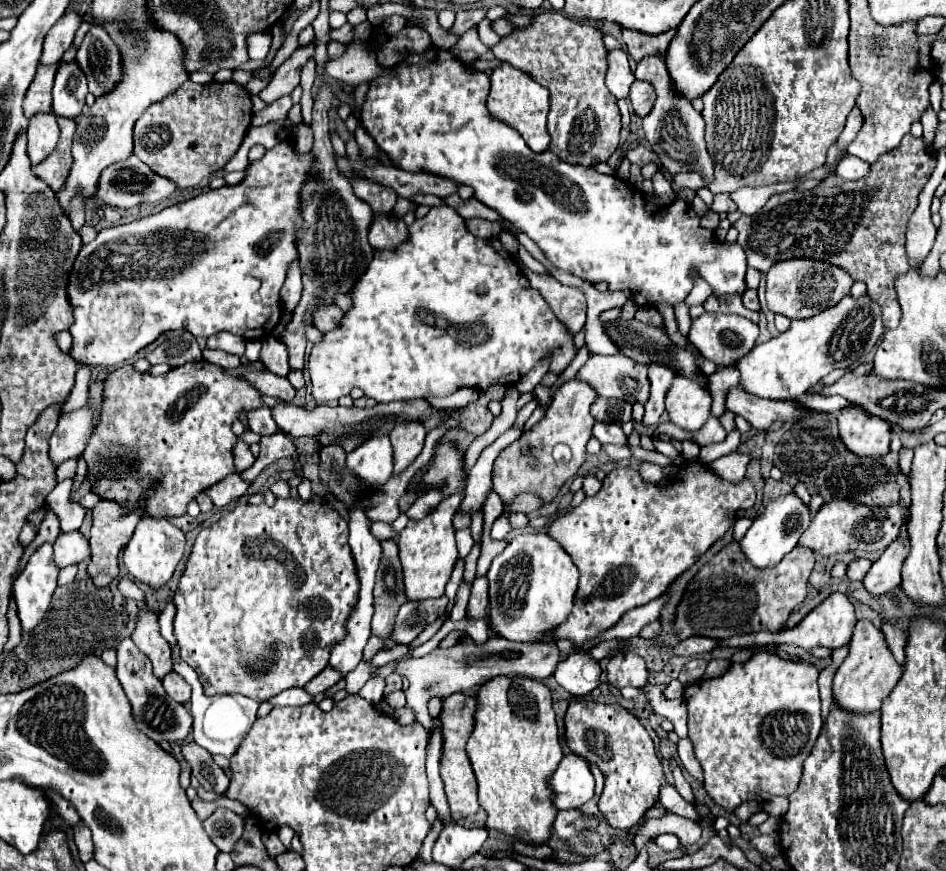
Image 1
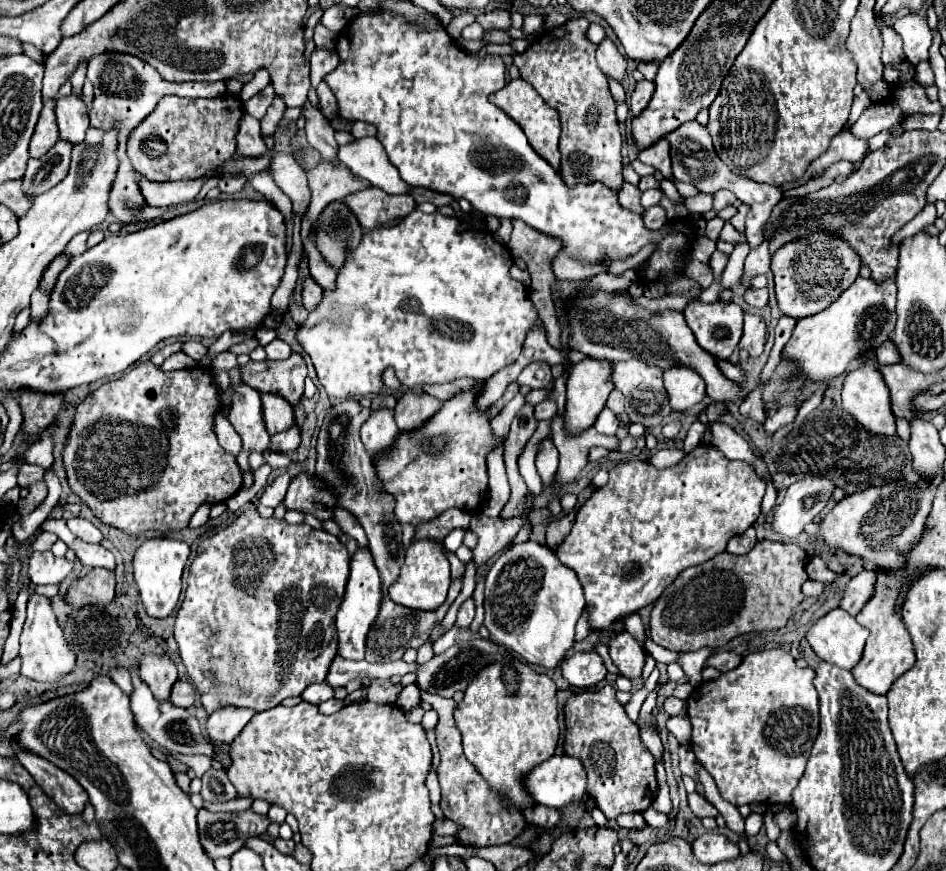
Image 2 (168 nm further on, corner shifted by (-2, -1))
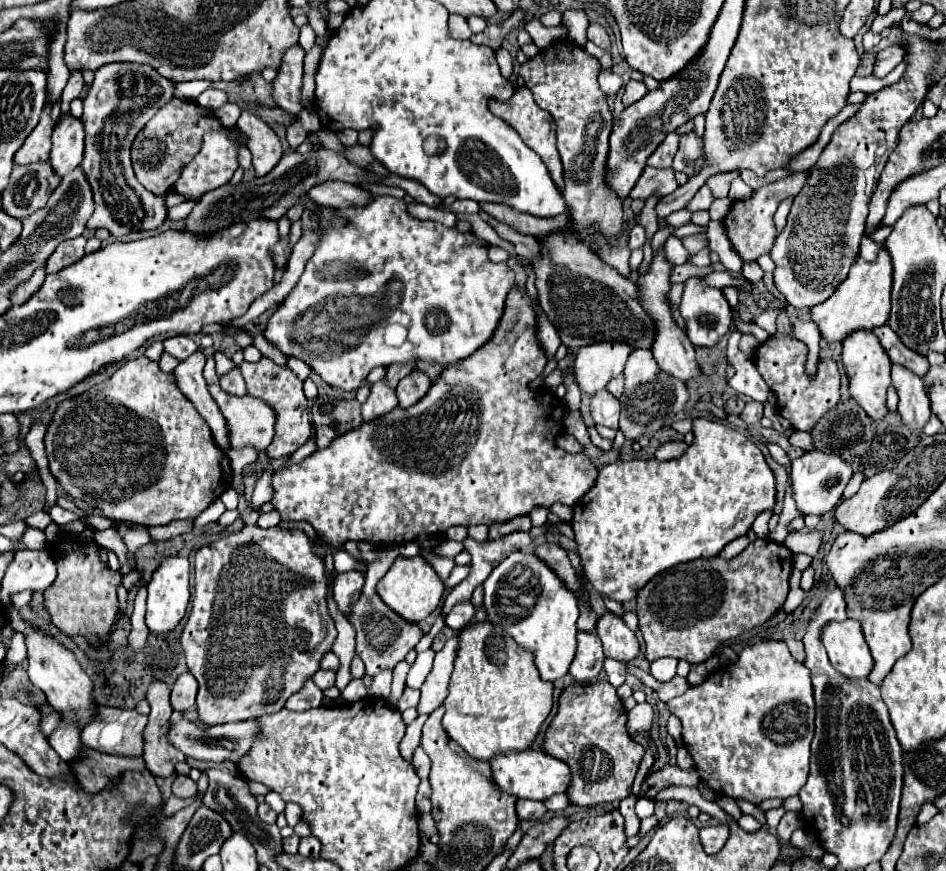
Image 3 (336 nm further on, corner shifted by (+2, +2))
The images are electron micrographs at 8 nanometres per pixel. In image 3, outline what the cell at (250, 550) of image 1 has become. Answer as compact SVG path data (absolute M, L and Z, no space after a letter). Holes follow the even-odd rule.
M243 525L239 531L229 533L225 537L221 537L215 543L209 543L201 549L197 549L195 553L195 587L193 587L193 607L191 607L191 615L181 631L181 649L185 653L185 661L189 671L193 673L193 677L199 683L199 693L197 693L197 711L199 711L199 719L207 725L219 725L219 723L229 723L229 721L247 721L247 719L255 719L263 713L275 713L279 711L285 701L297 693L303 683L313 677L321 667L321 659L327 651L331 651L331 645L335 641L335 633L329 633L327 623L323 621L321 613L319 613L319 583L317 581L325 581L325 605L327 605L327 595L329 595L329 587L331 587L331 579L325 575L325 563L323 559L315 553L311 539L305 535L303 529L283 529L283 527L269 527L263 529L259 525Z

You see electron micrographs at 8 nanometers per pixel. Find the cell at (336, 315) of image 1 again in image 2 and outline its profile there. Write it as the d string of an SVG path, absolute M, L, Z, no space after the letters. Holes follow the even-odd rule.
M305 276L303 278L303 306L307 310L313 310L319 302L321 302L321 296L323 296L323 288L313 280L313 276Z

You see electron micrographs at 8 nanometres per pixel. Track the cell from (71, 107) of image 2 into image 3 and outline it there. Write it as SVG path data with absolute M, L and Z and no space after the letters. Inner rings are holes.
M61 115L53 129L51 167L59 177L75 169L83 159L83 121L73 115Z

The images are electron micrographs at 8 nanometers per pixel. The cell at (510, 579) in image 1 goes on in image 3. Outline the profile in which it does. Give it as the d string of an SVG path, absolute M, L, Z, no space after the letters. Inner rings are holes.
M513 551L483 583L483 607L487 611L487 619L535 657L535 667L539 669L543 681L563 677L569 671L577 647L575 625L579 619L579 603L575 593L555 575L557 573L535 553Z

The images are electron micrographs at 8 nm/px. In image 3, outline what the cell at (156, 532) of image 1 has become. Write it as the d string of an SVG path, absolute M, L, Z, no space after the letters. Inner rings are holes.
M181 555L163 557L147 585L147 591L149 591L147 615L145 615L147 627L153 633L165 633L165 631L175 629L179 619L185 615L185 607L189 601L189 561Z

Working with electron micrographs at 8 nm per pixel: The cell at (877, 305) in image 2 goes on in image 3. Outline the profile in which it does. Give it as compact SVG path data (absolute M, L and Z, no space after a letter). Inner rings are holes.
M881 251L875 263L867 263L861 257L855 259L847 279L837 287L837 291L823 303L811 307L811 321L817 323L821 337L833 345L845 341L855 331L873 331L889 321L891 311L891 257Z

